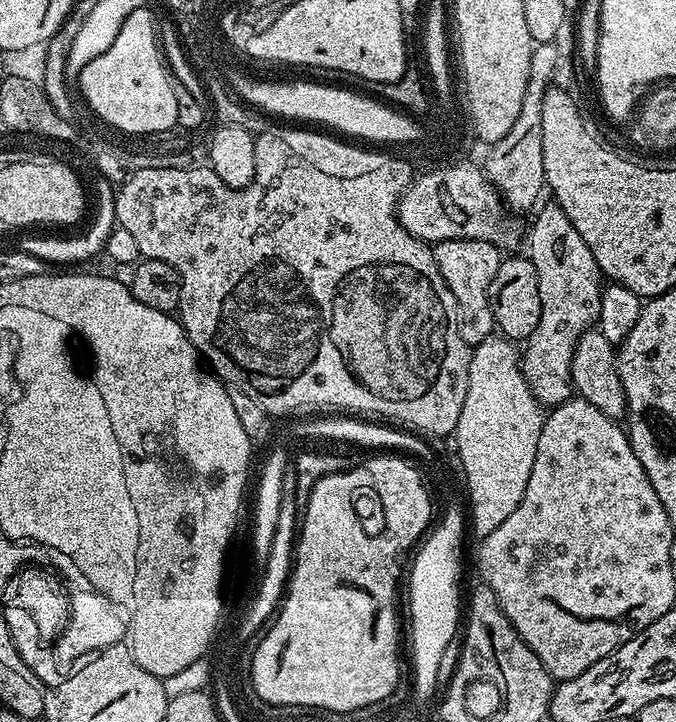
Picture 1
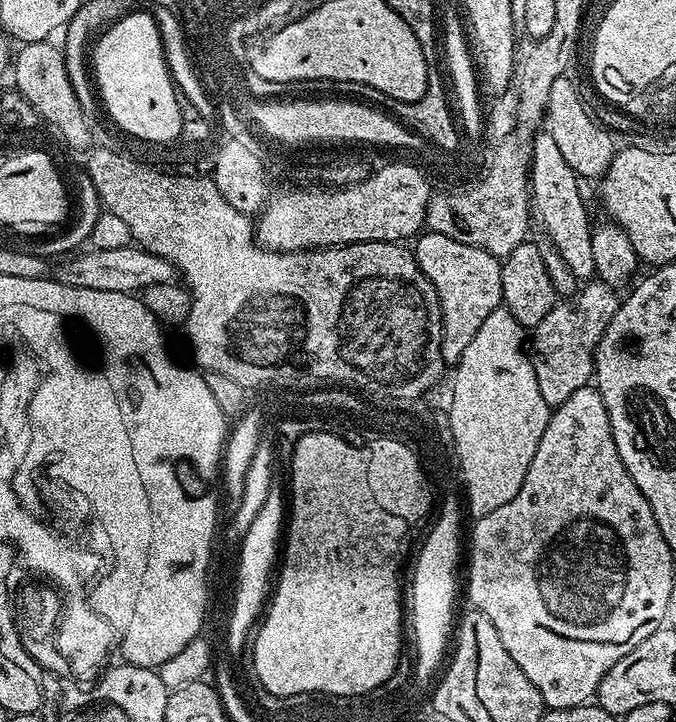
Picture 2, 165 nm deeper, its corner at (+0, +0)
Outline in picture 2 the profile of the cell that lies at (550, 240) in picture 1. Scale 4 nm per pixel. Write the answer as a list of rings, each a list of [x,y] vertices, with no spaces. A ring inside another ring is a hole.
[[[546,130],[537,132],[532,141],[532,162],[530,165],[530,202],[534,215],[542,218],[547,233],[554,240],[563,261],[574,276],[591,277],[596,271],[594,266],[594,246],[592,245],[593,225],[588,224],[588,208],[580,193],[581,181],[575,170],[562,158],[557,143]]]

